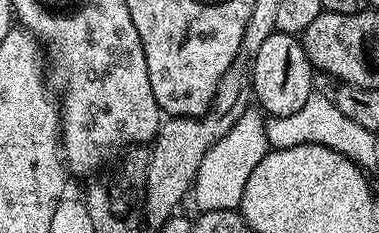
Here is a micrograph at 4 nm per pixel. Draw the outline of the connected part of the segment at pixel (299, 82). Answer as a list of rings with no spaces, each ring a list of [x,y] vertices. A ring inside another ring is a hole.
[[[275,31],[258,50],[258,58],[252,62],[252,91],[257,105],[269,117],[289,116],[302,106],[306,106],[306,98],[313,95],[312,76],[314,69],[304,53],[304,45],[294,36]]]

